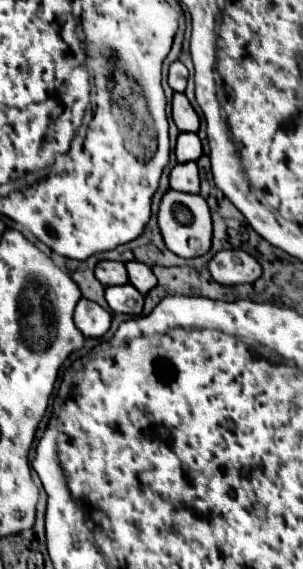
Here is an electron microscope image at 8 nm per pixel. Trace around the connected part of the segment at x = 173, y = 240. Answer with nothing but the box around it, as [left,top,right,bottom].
[159,191,213,259]

